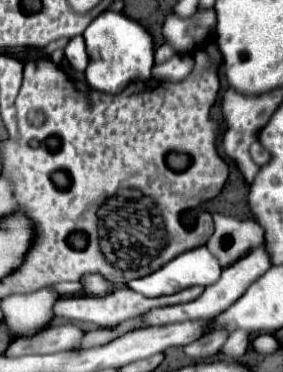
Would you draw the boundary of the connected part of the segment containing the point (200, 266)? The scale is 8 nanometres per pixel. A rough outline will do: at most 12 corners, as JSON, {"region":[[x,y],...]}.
{"region":[[207,248],[183,252],[151,276],[131,280],[143,296],[217,282]]}

